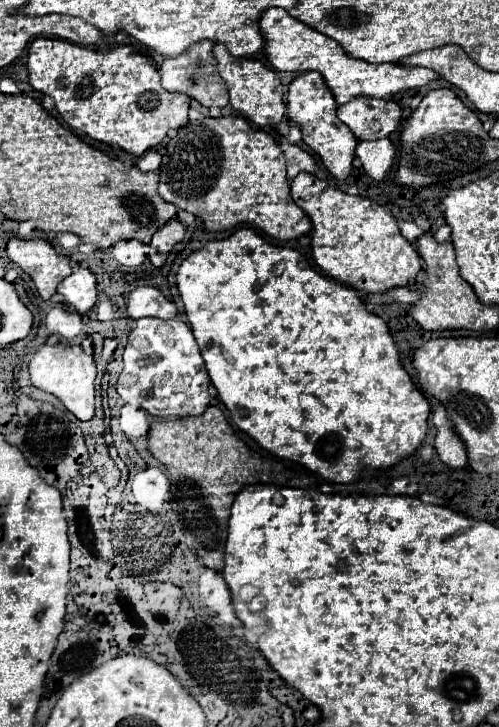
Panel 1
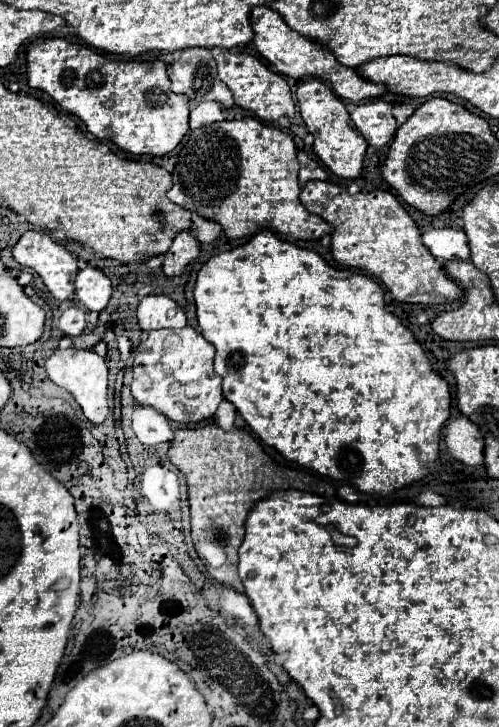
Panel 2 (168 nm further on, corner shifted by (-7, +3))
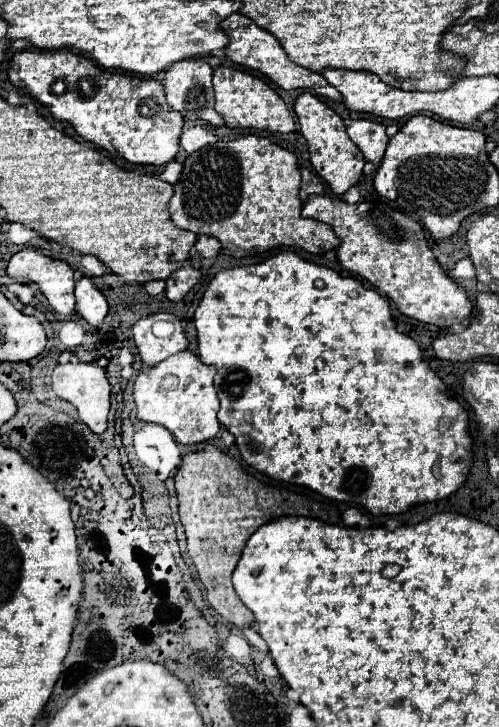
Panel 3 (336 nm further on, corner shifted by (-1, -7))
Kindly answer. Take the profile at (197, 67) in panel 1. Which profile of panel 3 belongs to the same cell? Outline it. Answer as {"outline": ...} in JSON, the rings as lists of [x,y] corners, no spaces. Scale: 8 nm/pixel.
{"outline":[[[193,58],[179,60],[171,68],[167,68],[163,86],[165,86],[165,96],[167,96],[169,108],[181,112],[183,118],[189,120],[189,122],[203,120],[205,124],[211,124],[211,126],[223,126],[225,124],[223,116],[213,108],[215,106],[215,96],[213,96],[211,74],[213,74],[213,68],[207,62],[193,60]]]}

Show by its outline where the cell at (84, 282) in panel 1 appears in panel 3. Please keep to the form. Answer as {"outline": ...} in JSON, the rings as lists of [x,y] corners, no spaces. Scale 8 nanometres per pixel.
{"outline":[[[83,276],[77,284],[75,284],[75,298],[77,298],[77,306],[75,312],[89,322],[91,326],[99,326],[103,322],[103,318],[107,316],[109,304],[103,296],[103,292],[93,284],[91,278]]]}

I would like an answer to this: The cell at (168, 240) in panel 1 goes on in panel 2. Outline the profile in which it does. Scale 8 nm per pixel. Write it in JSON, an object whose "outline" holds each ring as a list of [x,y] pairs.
{"outline":[[[187,230],[175,236],[169,252],[163,260],[163,272],[167,276],[181,276],[185,268],[197,258],[199,254],[199,242],[197,238]]]}

